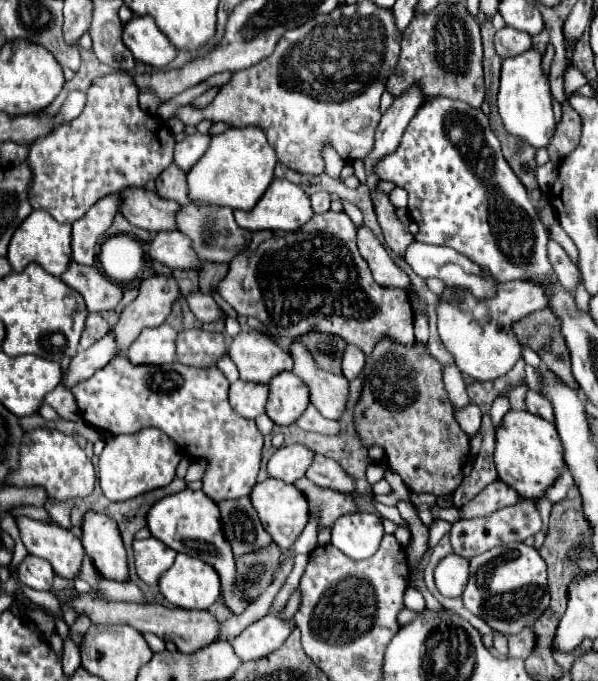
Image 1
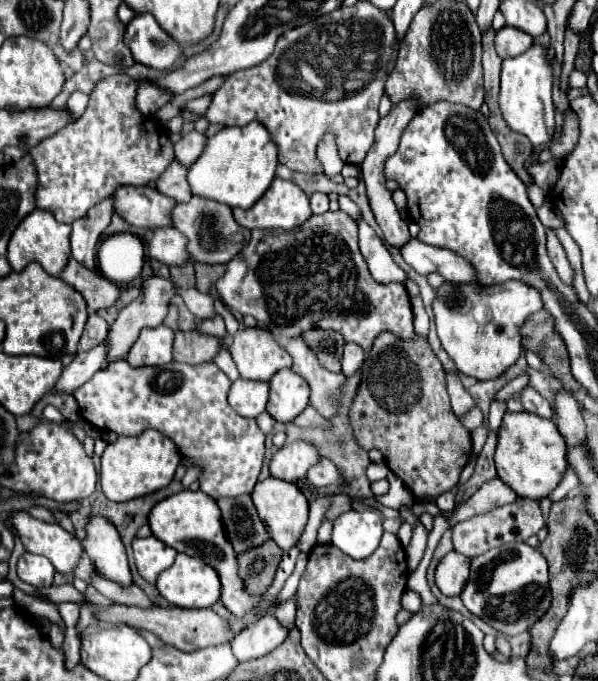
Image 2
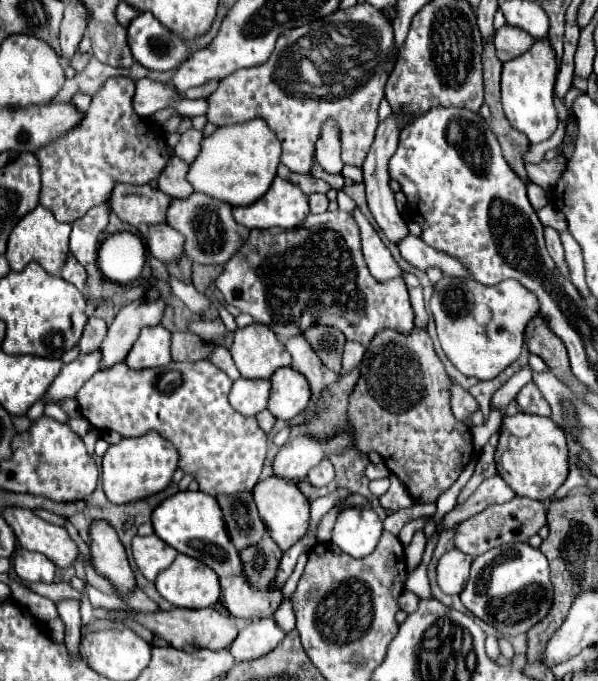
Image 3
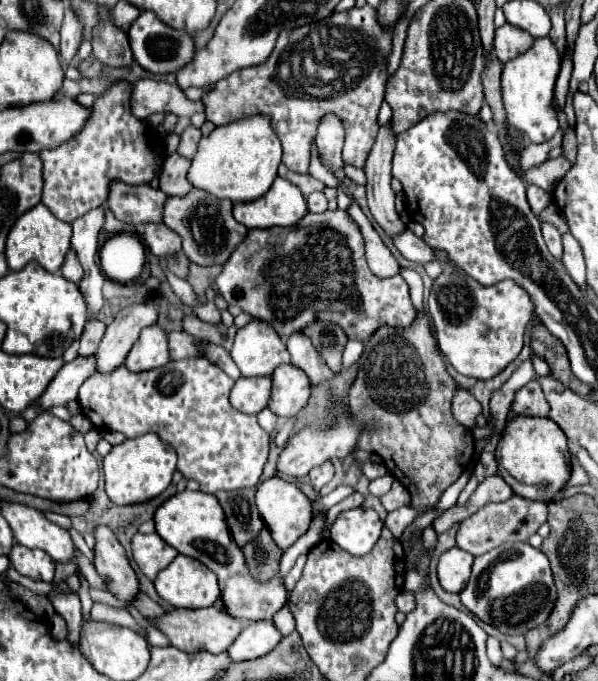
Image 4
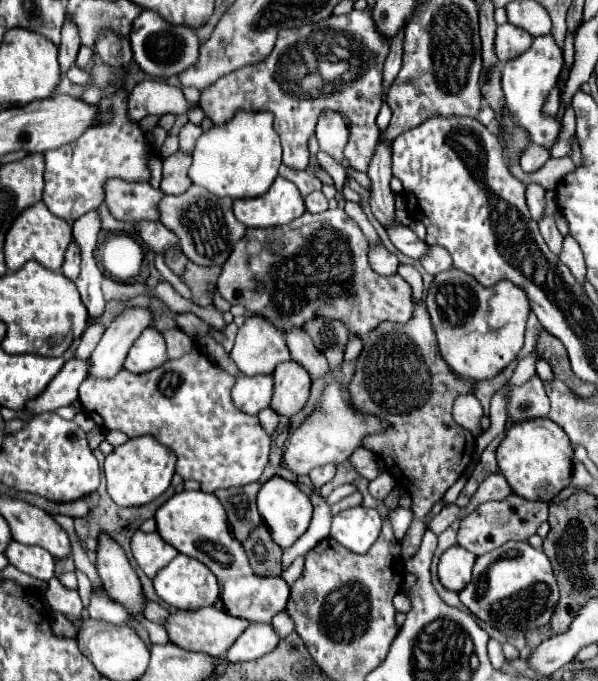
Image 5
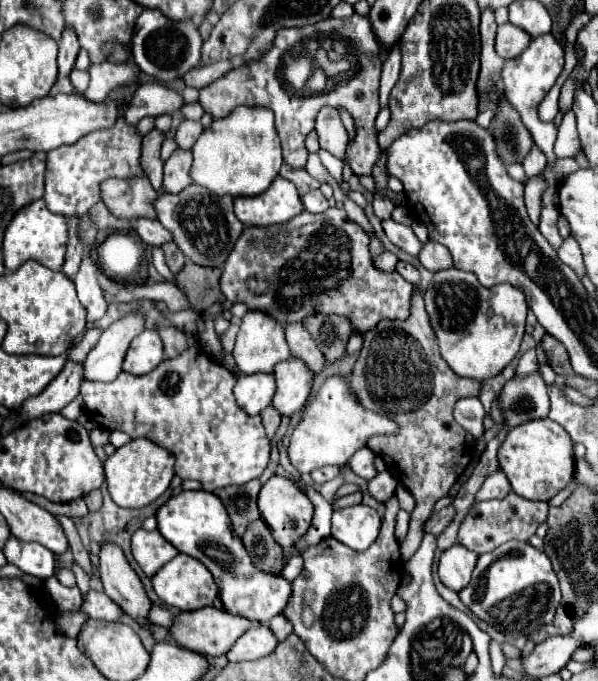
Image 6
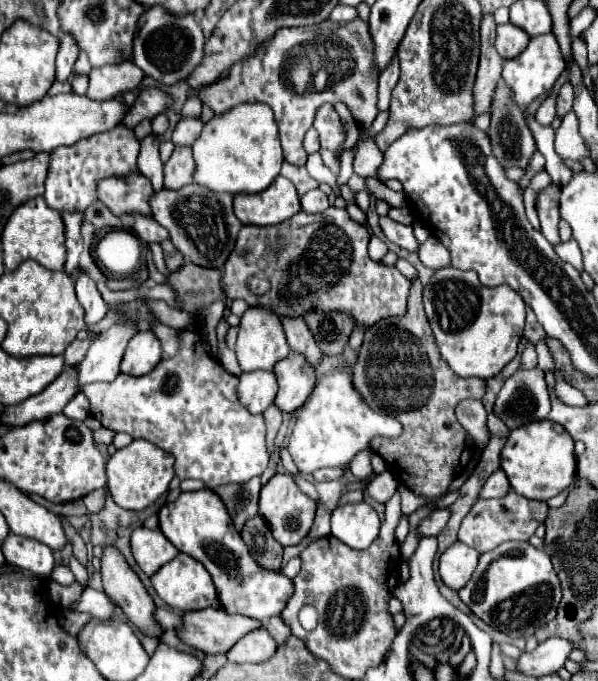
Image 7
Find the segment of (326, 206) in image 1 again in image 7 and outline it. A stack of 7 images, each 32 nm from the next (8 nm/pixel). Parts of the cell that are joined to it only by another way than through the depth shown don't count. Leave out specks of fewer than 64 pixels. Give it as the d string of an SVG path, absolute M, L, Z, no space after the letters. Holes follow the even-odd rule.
M314 188L300 198L300 206L304 212L316 214L316 212L324 212L324 208L328 208L330 202L328 202L328 196L320 188Z

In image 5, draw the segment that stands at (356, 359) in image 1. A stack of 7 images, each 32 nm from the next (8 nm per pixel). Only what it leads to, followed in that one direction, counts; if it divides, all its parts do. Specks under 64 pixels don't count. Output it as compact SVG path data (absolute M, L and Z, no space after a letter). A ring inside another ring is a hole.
M352 336L346 344L346 354L344 354L344 360L356 360L360 356L360 350L362 350L362 340L358 336Z

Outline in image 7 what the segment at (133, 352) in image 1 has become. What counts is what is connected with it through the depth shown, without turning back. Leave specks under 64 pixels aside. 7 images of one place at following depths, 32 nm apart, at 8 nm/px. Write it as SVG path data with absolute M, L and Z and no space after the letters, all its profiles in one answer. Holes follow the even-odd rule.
M150 330L138 332L136 336L132 336L132 340L126 346L126 352L120 364L120 372L132 374L132 376L144 376L160 360L162 360L162 348L156 336L152 336Z

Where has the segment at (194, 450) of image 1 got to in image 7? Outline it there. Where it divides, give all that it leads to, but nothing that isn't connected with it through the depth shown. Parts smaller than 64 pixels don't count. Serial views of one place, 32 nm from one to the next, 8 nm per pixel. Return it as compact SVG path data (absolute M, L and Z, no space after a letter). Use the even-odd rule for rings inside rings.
M180 330L180 348L172 358L160 360L160 364L146 376L134 378L120 374L114 382L88 384L84 390L90 400L90 414L102 422L102 426L126 432L132 438L144 438L164 452L174 456L174 472L180 480L198 478L206 488L216 488L222 484L244 484L252 476L260 476L268 466L266 452L266 426L262 414L250 414L238 400L238 378L228 374L224 366L210 354L206 354L202 336L198 330Z

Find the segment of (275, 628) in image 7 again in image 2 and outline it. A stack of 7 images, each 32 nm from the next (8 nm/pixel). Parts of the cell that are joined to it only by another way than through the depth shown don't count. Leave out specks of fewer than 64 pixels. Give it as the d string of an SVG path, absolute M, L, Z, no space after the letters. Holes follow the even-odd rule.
M290 598L290 600L286 600L286 602L282 602L276 610L274 610L274 616L278 618L278 622L284 626L284 628L288 628L288 630L292 630L294 628L294 614L296 614L296 598Z

